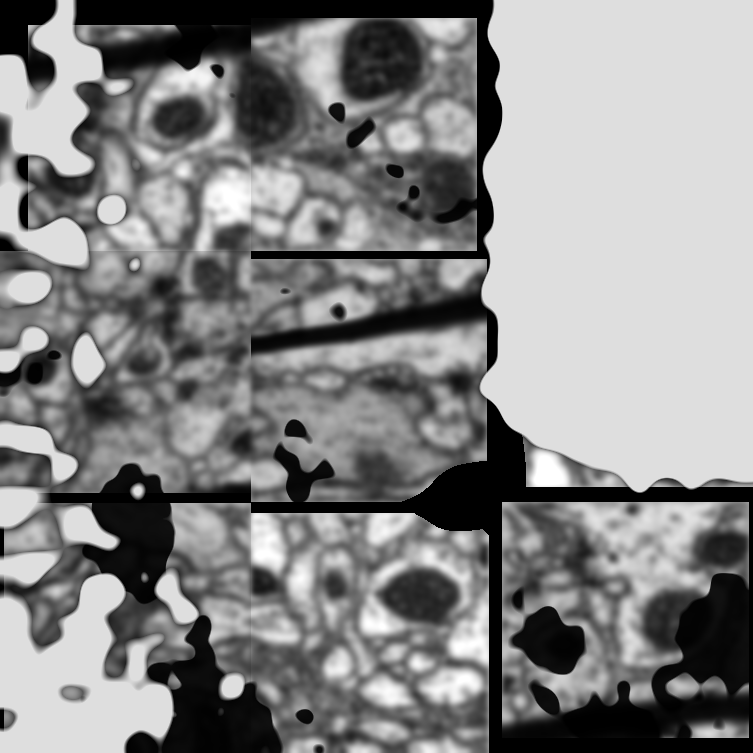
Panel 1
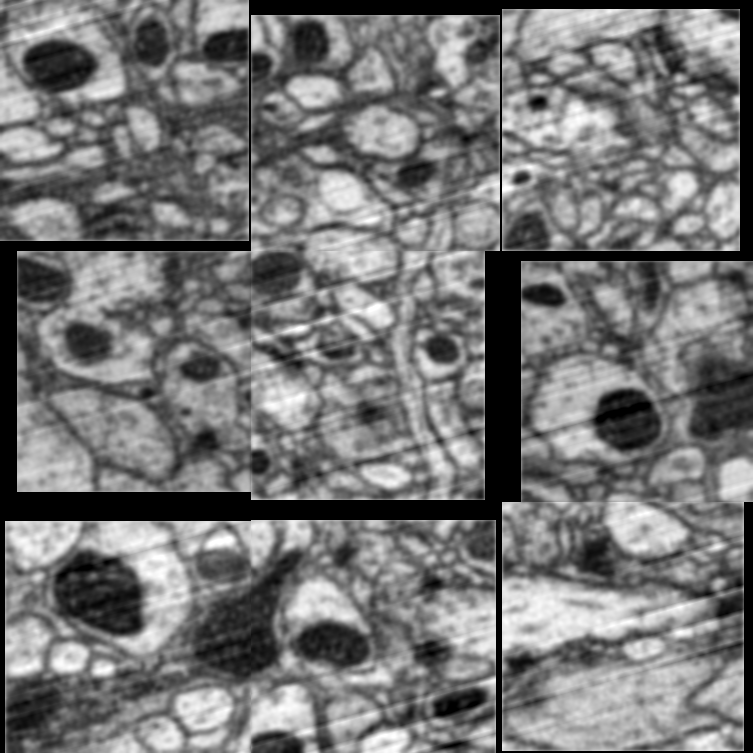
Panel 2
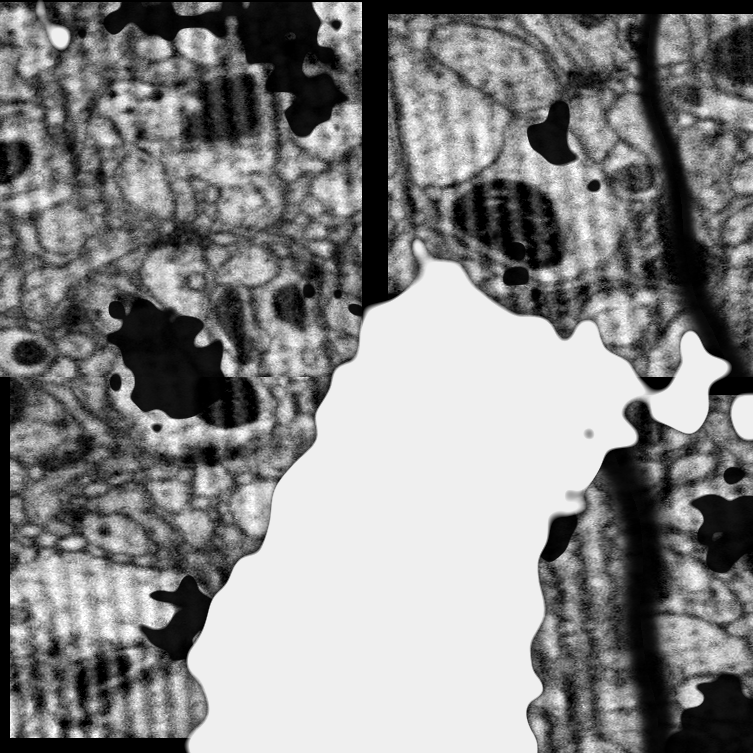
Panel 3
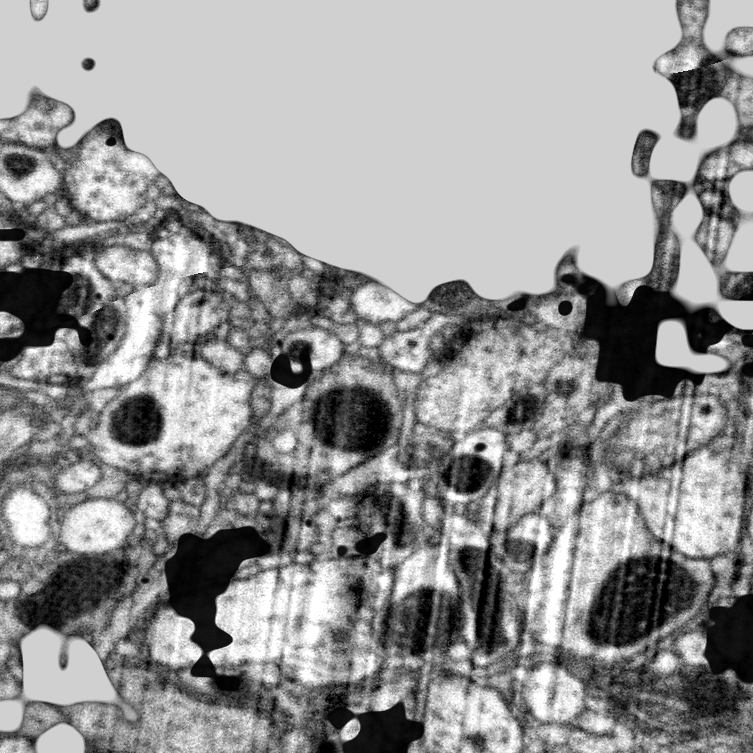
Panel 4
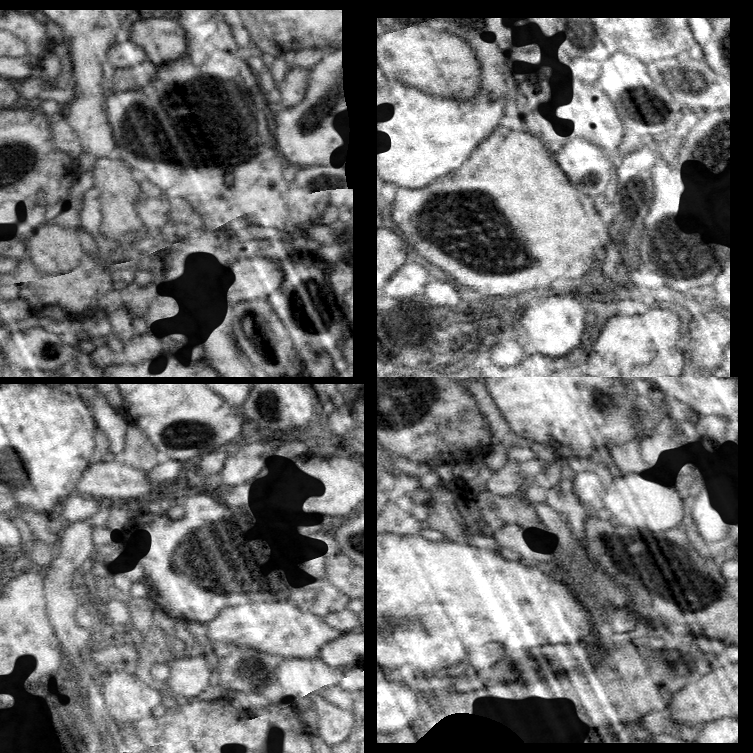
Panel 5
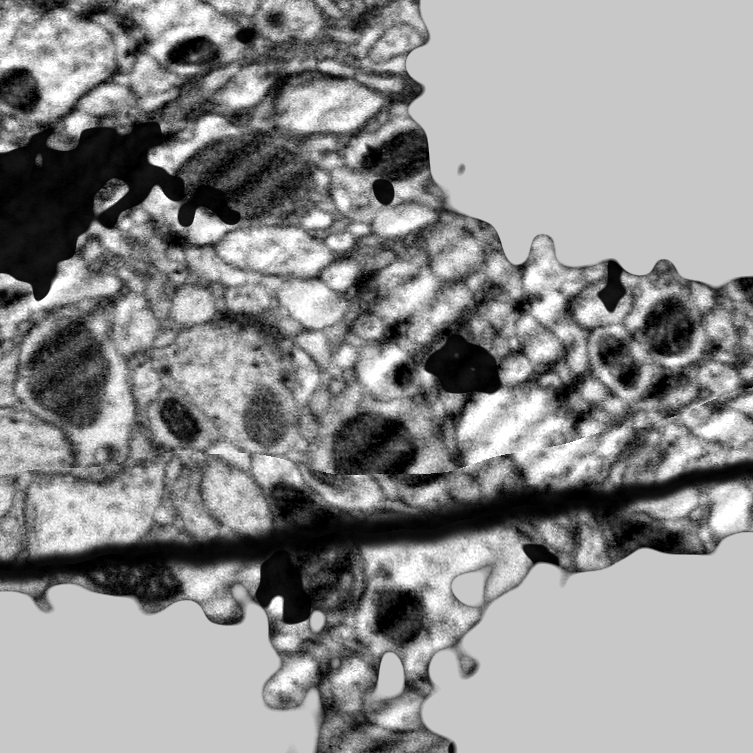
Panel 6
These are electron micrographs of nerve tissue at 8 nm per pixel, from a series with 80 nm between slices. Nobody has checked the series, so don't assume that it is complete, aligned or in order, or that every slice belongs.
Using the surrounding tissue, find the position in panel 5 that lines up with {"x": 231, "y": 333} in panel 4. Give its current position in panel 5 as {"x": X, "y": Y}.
{"x": 127, "y": 331}

